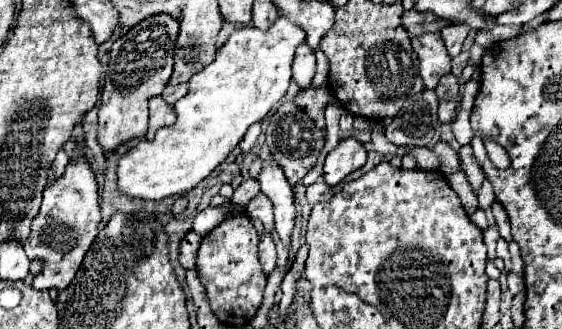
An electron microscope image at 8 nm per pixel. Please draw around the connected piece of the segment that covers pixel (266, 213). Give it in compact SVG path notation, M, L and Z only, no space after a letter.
M258 194L256 198L252 198L246 206L246 212L250 216L260 216L262 224L264 224L264 230L274 234L274 218L272 218L272 202L264 196L264 194Z

